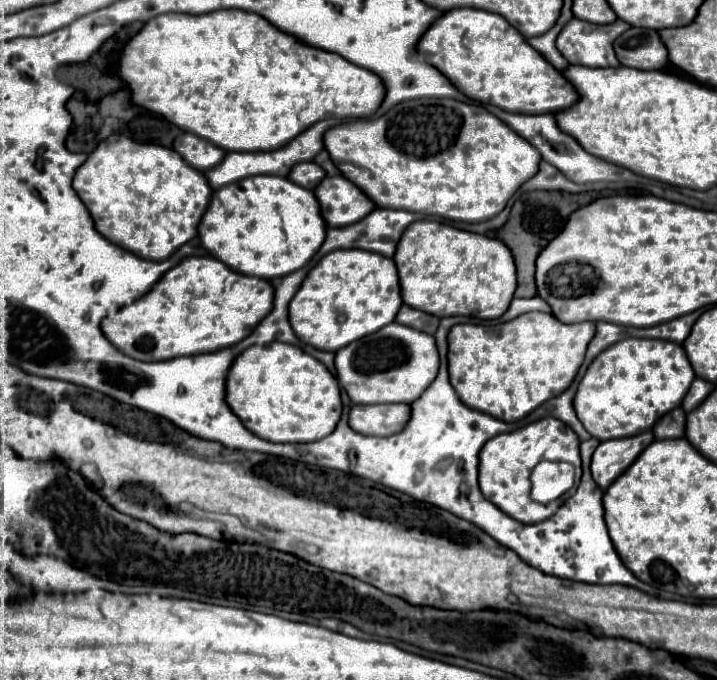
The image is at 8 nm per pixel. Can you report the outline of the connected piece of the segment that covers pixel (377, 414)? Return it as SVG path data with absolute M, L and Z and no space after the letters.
M358 404L348 414L348 424L358 434L390 436L404 428L410 416L408 404Z

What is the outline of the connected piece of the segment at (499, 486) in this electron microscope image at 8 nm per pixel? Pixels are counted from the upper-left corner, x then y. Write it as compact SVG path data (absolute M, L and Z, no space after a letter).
M540 418L536 422L530 422L514 432L498 434L492 440L488 440L480 452L480 490L482 494L494 502L502 512L512 516L518 522L524 524L536 524L546 518L550 518L562 504L562 500L554 500L548 504L534 502L530 498L530 470L542 460L560 460L560 462L572 462L574 466L580 466L580 440L576 432L566 426L564 422L556 418Z

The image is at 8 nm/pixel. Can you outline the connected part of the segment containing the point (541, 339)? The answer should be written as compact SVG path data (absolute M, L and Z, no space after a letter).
M528 312L504 324L456 324L448 334L448 374L458 398L504 422L526 418L574 380L594 324L560 324L552 314Z

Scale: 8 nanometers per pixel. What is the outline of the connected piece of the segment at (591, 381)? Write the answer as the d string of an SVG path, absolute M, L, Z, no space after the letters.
M626 338L600 352L588 366L574 410L582 426L598 440L634 436L650 430L660 416L678 408L694 380L694 370L680 344L650 338Z

